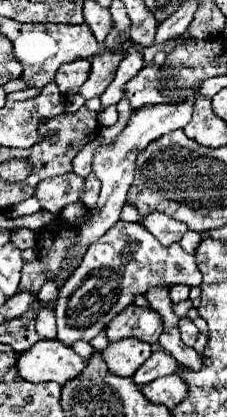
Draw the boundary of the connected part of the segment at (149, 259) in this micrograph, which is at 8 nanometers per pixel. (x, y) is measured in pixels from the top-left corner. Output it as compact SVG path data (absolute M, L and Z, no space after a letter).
M115 222L109 232L95 244L91 244L91 248L87 250L87 254L83 256L79 268L73 272L73 276L63 284L63 288L59 290L59 298L57 298L57 338L65 344L71 346L75 340L85 340L89 342L91 338L95 338L123 308L127 308L129 304L133 304L135 296L139 294L147 294L149 288L153 286L175 286L175 284L187 284L187 286L199 286L201 284L201 272L195 264L195 258L191 254L187 254L181 244L173 242L171 246L163 246L145 226L137 224L137 222Z

